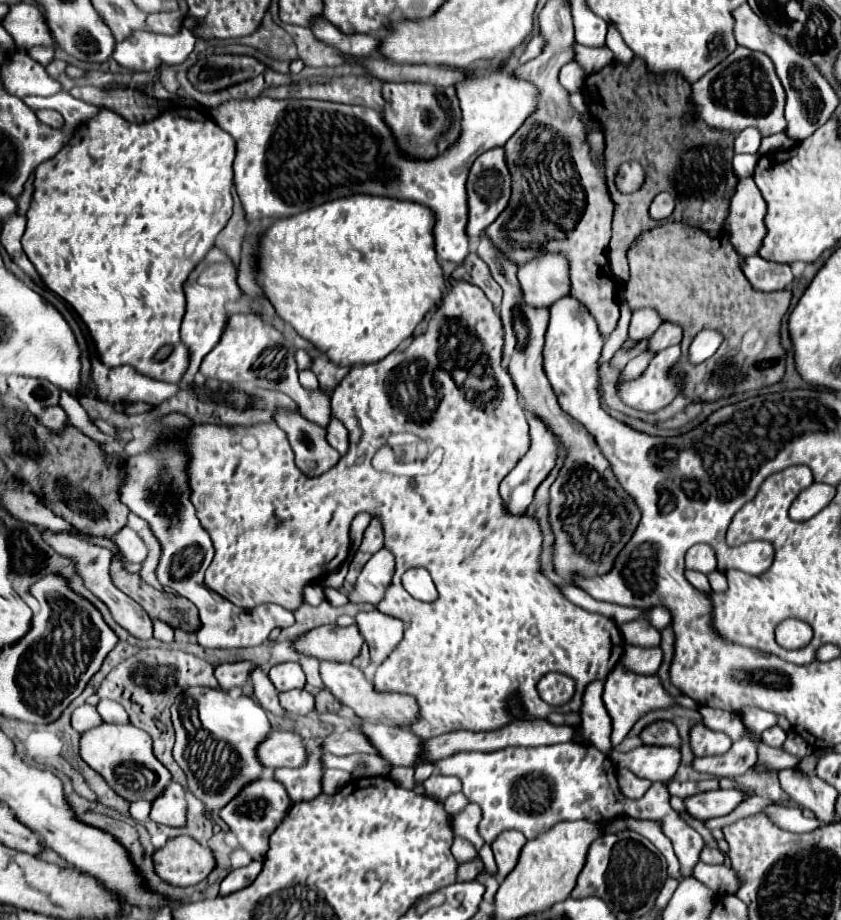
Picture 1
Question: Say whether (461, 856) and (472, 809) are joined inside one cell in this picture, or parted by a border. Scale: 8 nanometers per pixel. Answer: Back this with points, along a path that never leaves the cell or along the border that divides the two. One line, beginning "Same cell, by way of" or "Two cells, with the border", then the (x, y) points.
Two cells, with the border (455, 837), (460, 837), (464, 838), (464, 840), (468, 840), (468, 842), (471, 842), (471, 845), (478, 851)

